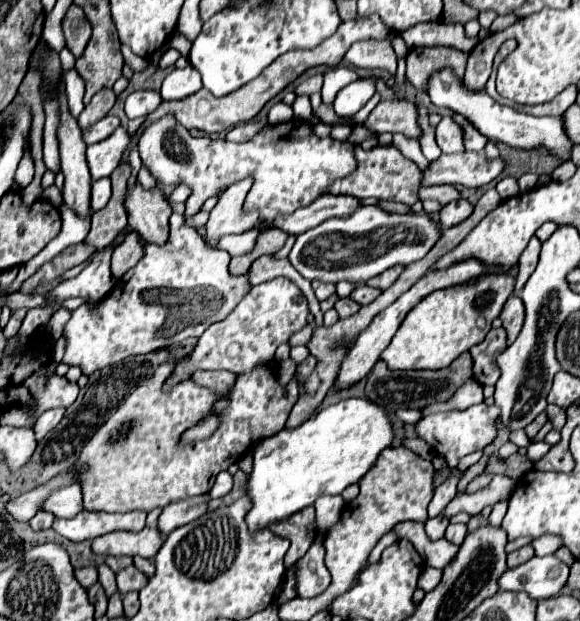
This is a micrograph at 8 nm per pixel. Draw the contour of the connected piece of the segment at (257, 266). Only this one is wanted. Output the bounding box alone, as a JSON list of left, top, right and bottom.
[249,256,323,326]

